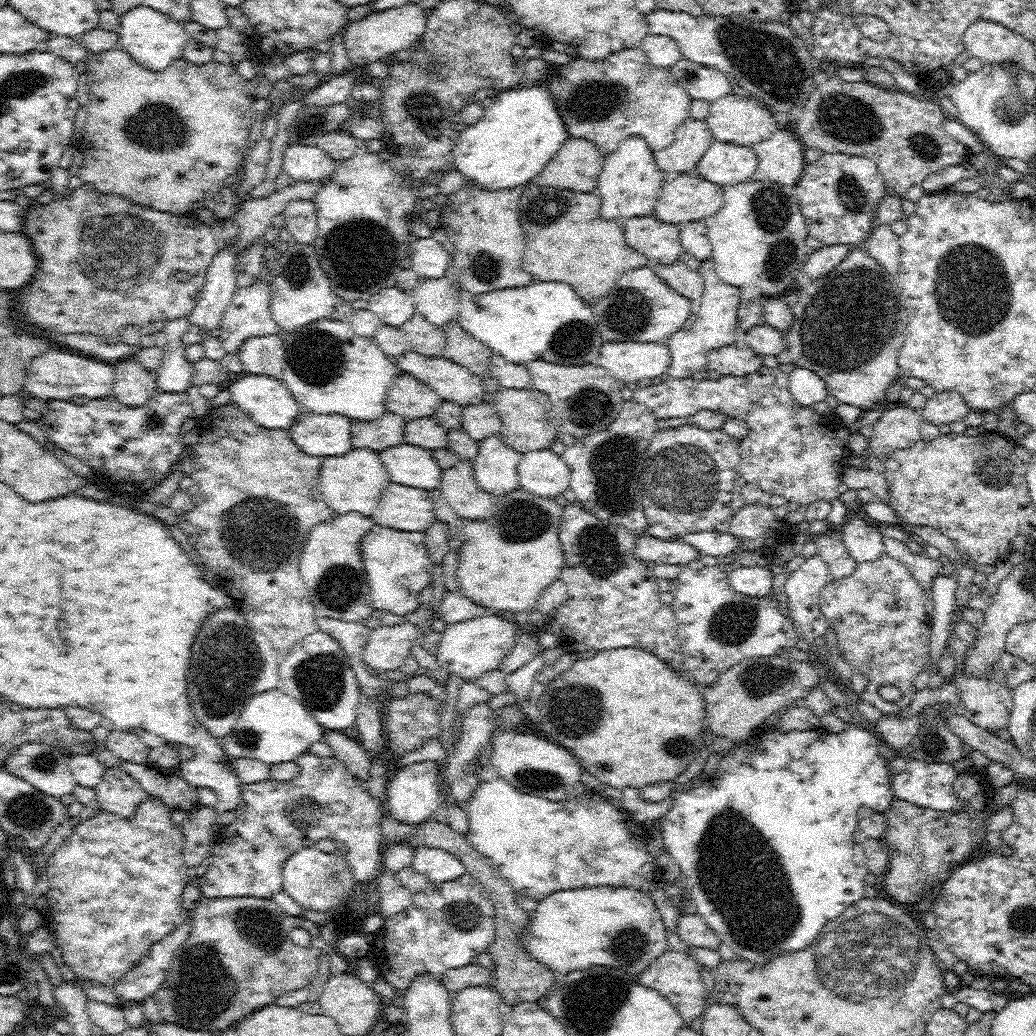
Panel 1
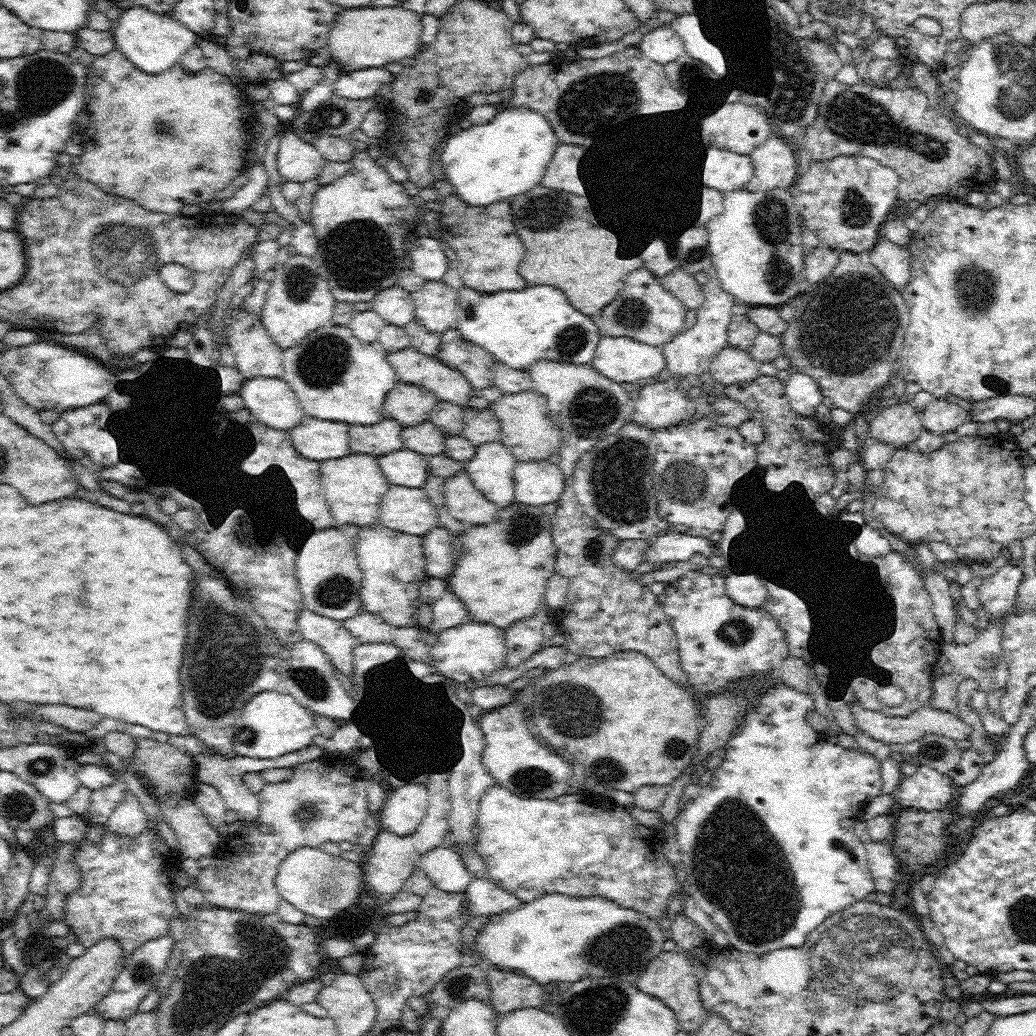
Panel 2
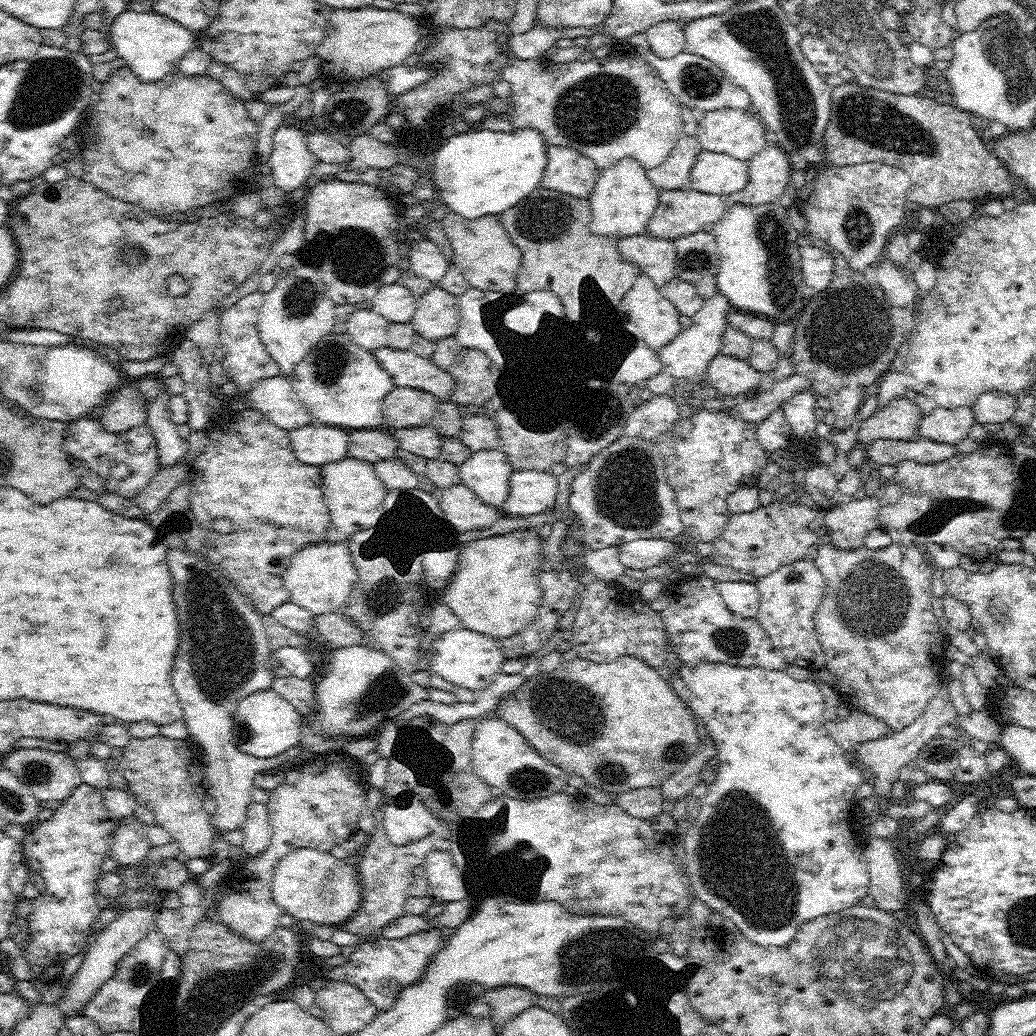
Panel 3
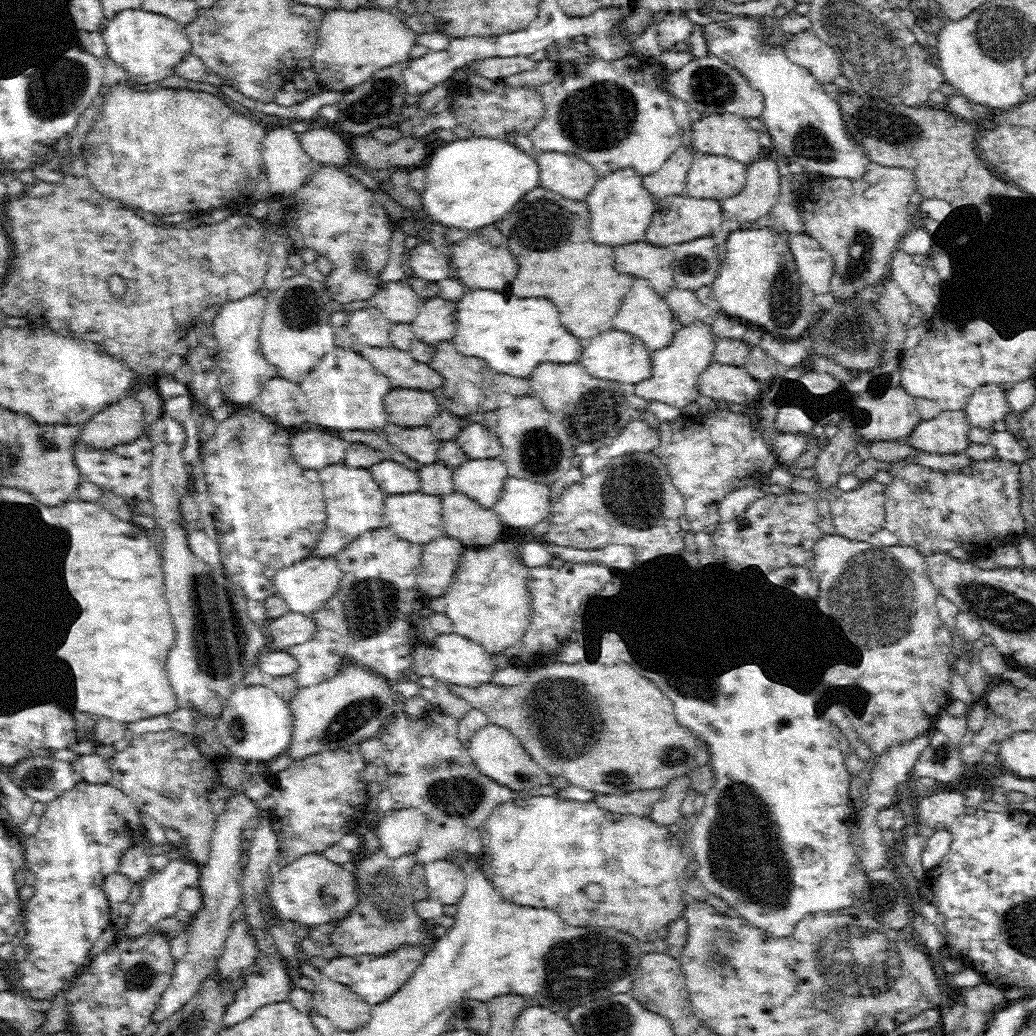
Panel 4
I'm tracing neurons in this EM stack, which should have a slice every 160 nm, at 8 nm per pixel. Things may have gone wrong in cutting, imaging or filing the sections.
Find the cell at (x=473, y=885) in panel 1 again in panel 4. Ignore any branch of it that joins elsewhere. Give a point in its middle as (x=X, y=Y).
(x=373, y=980)

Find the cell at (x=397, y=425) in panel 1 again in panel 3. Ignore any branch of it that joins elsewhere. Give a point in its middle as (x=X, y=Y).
(x=367, y=447)

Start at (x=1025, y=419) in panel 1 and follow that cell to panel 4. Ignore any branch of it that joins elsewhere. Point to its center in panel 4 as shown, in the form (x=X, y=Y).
(x=988, y=405)

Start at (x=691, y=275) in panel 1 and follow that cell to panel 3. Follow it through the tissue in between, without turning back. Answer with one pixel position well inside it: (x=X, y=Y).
(x=683, y=294)

